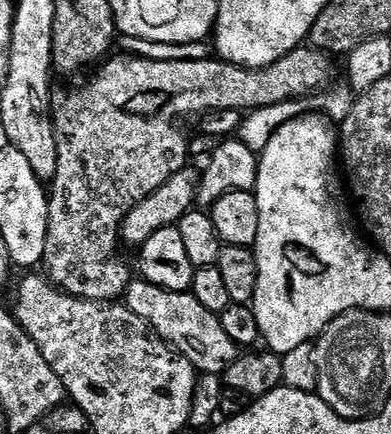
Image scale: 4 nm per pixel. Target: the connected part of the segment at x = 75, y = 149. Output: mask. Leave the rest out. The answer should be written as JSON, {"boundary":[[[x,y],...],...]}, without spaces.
{"boundary":[[[310,45],[296,48],[295,51],[288,53],[280,61],[276,61],[267,67],[237,67],[235,63],[225,63],[224,60],[217,57],[189,59],[188,61],[156,61],[155,59],[131,57],[126,53],[118,53],[118,56],[116,55],[107,58],[97,68],[97,71],[99,70],[98,76],[91,83],[84,84],[79,91],[66,91],[63,95],[55,94],[53,96],[52,118],[54,120],[54,136],[58,146],[58,168],[48,187],[48,198],[50,201],[50,208],[48,209],[48,241],[44,245],[44,257],[41,261],[46,278],[55,287],[65,291],[67,295],[75,295],[77,299],[91,299],[101,303],[121,300],[126,294],[128,285],[132,282],[129,265],[124,260],[118,259],[120,228],[122,222],[126,219],[126,214],[137,203],[144,201],[152,193],[156,193],[156,189],[160,189],[160,185],[167,183],[176,173],[187,170],[186,135],[178,128],[178,118],[181,115],[195,115],[195,117],[198,117],[207,111],[219,111],[220,109],[236,109],[243,113],[259,111],[268,105],[280,105],[289,99],[313,96],[315,93],[318,93],[321,87],[328,86],[330,78],[334,75],[334,67],[330,64],[332,62],[331,56],[327,52],[317,50]]]}

